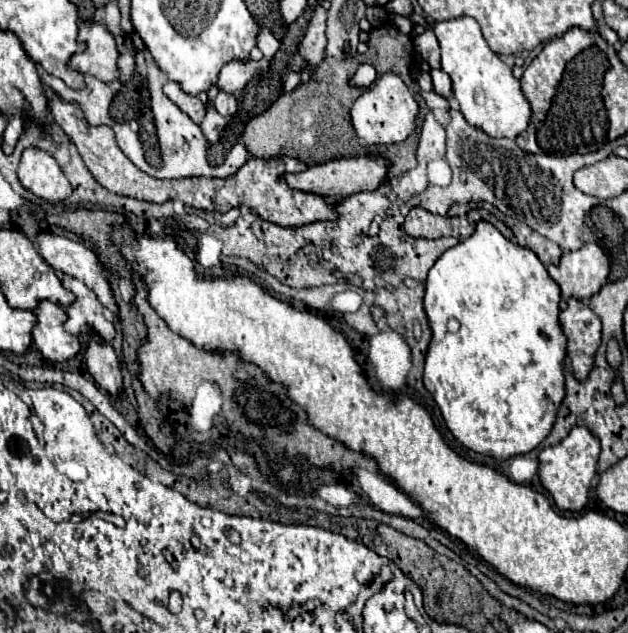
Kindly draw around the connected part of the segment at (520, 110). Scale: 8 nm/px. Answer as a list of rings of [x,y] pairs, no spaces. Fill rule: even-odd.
[[[470,16],[444,20],[434,24],[434,32],[440,42],[442,70],[452,78],[454,98],[464,118],[498,138],[516,138],[524,132],[530,122],[530,104],[520,90],[520,82],[512,76],[512,70],[486,44],[478,22]]]

